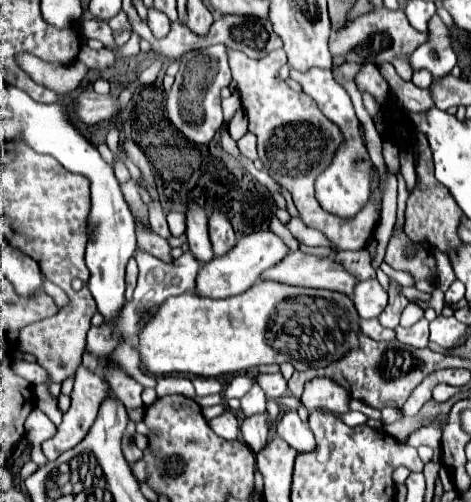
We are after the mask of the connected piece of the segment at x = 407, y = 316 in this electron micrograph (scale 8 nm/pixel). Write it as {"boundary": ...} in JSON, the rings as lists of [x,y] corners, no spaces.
{"boundary":[[[408,304],[408,306],[404,308],[404,312],[402,312],[400,326],[410,328],[410,326],[412,326],[412,324],[416,324],[416,322],[418,322],[422,316],[424,316],[424,310],[422,310],[420,306],[416,306],[416,304]]]}

